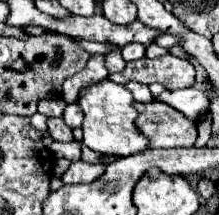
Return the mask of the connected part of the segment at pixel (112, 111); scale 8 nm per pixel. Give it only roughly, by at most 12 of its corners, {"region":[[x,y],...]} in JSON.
{"region":[[111,80],[89,86],[83,142],[105,156],[149,148],[133,96]]}

